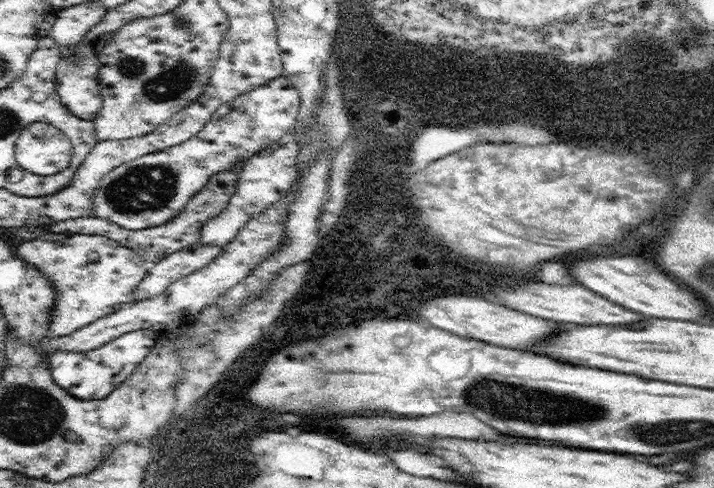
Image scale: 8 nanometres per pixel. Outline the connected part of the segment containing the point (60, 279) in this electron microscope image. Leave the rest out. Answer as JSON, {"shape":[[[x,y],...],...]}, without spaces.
{"shape":[[[47,230],[45,234],[35,236],[35,240],[17,244],[17,256],[39,268],[53,284],[55,302],[51,308],[51,322],[45,340],[77,332],[79,328],[131,304],[135,298],[135,288],[141,284],[149,268],[149,264],[137,256],[137,252],[117,244],[111,238],[87,234],[53,234]]]}

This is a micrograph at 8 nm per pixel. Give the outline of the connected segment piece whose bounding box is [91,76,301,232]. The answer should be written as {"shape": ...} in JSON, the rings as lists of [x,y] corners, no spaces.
{"shape":[[[283,76],[247,92],[235,96],[231,102],[221,104],[211,120],[193,138],[165,148],[155,154],[145,154],[137,160],[125,162],[97,182],[93,194],[93,216],[119,224],[127,230],[157,228],[177,218],[185,210],[185,204],[205,188],[209,176],[229,170],[233,164],[243,164],[273,146],[281,136],[291,134],[299,114],[299,90],[291,86]]]}

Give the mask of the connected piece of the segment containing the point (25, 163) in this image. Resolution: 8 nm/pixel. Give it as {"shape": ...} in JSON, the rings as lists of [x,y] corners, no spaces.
{"shape":[[[35,122],[21,130],[15,144],[15,162],[41,178],[49,178],[69,166],[71,152],[71,140],[57,128]]]}

